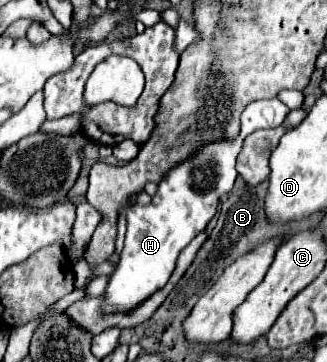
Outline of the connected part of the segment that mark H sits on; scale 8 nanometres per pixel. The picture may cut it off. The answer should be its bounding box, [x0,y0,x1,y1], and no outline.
[101,98,289,314]

